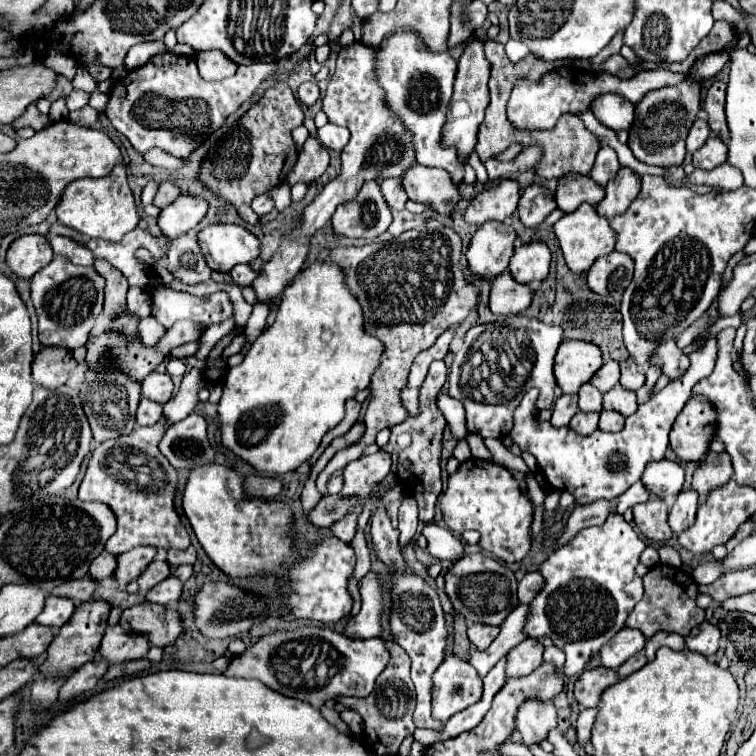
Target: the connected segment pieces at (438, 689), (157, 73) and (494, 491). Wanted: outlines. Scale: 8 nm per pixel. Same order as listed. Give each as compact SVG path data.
M447 656L433 674L433 718L447 722L453 714L481 700L483 680L477 670L459 656Z
M163 54L159 60L131 70L125 78L113 84L105 106L105 116L113 128L129 138L137 152L145 154L151 148L161 148L175 158L189 158L213 130L219 130L225 124L227 116L239 110L241 104L247 102L265 80L275 76L275 70L275 62L247 64L239 66L231 78L207 82L199 76L193 56Z
M471 458L449 476L447 494L443 494L443 518L455 534L477 530L481 534L481 550L491 552L505 564L523 560L531 550L533 506L521 494L511 472L495 462Z

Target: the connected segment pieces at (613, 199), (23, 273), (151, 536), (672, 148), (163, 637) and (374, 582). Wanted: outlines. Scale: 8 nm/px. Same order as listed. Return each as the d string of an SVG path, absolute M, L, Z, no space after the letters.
M621 168L617 176L607 184L605 198L597 204L597 212L605 218L613 218L629 208L641 190L641 176L631 168Z
M25 234L11 242L7 264L19 276L29 280L35 272L53 260L53 250L45 234Z
M167 418L153 426L137 426L127 436L101 442L91 454L81 482L81 500L99 500L113 508L113 514L117 516L117 532L105 544L105 550L111 554L123 554L139 544L165 550L185 550L189 546L189 534L173 504L179 480L177 470L157 448L169 426Z
M709 54L699 58L677 86L665 86L647 92L635 104L635 122L629 130L629 148L637 160L653 166L673 166L685 160L685 138L701 110L701 82L717 76L729 62L729 54Z
M149 602L135 604L123 610L119 624L131 632L145 634L155 646L173 644L183 632L181 614L177 610L169 610L161 604L149 604Z
M369 572L359 580L361 612L349 620L345 634L353 638L381 638L381 614L383 614L383 590L377 572Z

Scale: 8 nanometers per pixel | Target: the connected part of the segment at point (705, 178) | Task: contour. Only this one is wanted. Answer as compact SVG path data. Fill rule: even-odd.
M729 162L721 164L713 170L695 170L693 174L687 176L691 184L697 186L713 186L713 188L721 188L723 191L732 191L744 185L744 178L737 168L733 168Z

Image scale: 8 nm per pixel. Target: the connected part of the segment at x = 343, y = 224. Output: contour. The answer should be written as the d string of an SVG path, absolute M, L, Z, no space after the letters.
M365 182L353 200L337 206L331 224L337 234L349 238L373 240L383 234L391 224L391 210L381 194L379 182Z

